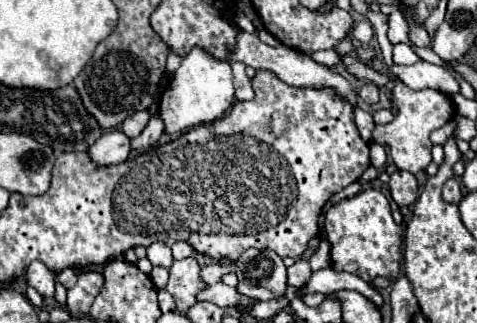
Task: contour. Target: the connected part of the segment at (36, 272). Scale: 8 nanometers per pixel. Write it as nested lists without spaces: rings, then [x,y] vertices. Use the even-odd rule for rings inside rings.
[[[33,261],[27,271],[25,271],[25,279],[31,287],[35,287],[43,297],[51,297],[55,291],[55,275],[41,263],[41,261]]]

